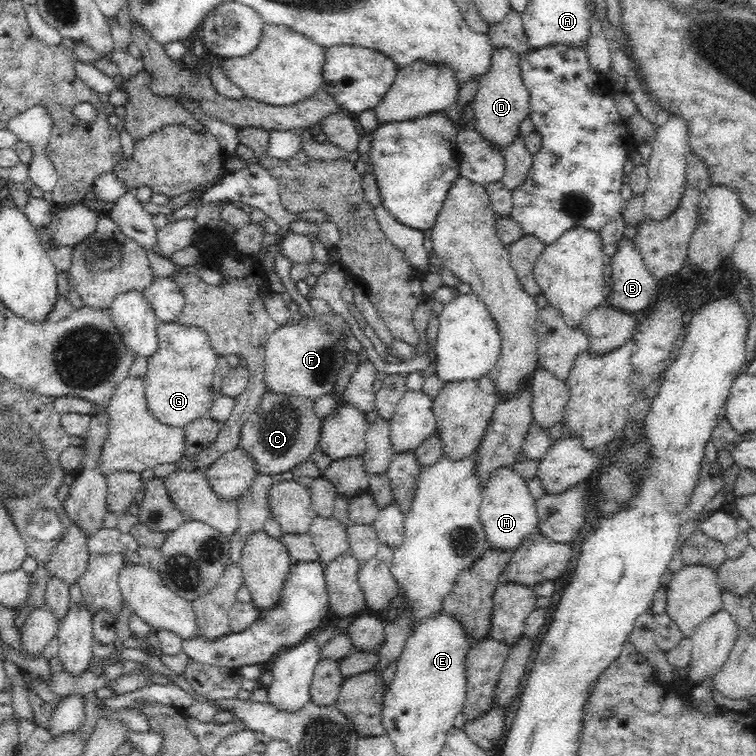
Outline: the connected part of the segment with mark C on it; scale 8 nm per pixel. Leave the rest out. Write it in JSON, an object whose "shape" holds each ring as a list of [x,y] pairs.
{"shape":[[[268,388],[264,391],[256,412],[248,417],[240,432],[240,448],[254,457],[259,473],[275,475],[289,471],[310,460],[319,449],[323,418],[316,415],[314,403],[314,399],[304,396],[280,394]]]}

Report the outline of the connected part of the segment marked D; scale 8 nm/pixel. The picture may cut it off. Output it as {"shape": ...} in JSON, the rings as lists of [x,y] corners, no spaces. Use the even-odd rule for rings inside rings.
{"shape":[[[493,47],[491,63],[485,75],[479,80],[478,90],[473,98],[478,133],[500,148],[504,148],[519,134],[520,123],[530,114],[530,93],[524,85],[520,60],[520,53],[516,53],[510,47]]]}

